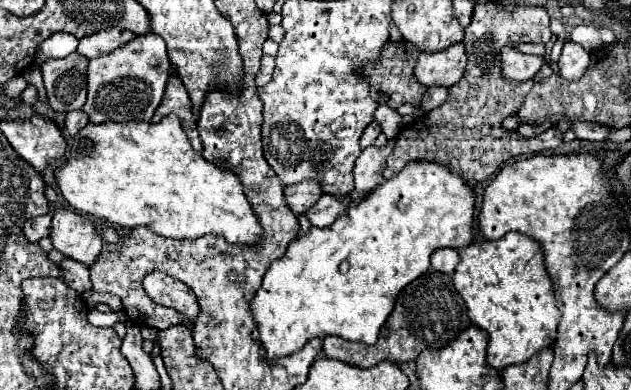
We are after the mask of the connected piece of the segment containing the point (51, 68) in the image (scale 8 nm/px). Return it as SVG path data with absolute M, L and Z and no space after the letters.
M71 53L63 59L47 59L41 65L43 83L53 111L69 113L81 109L87 95L87 65L89 59Z

